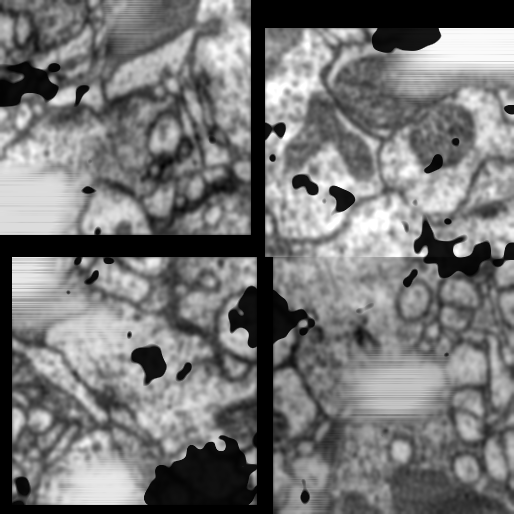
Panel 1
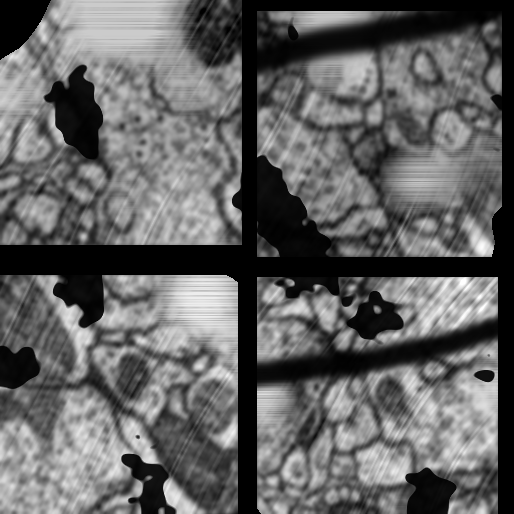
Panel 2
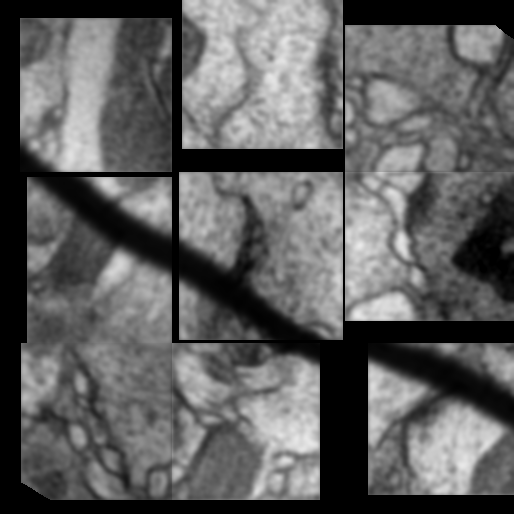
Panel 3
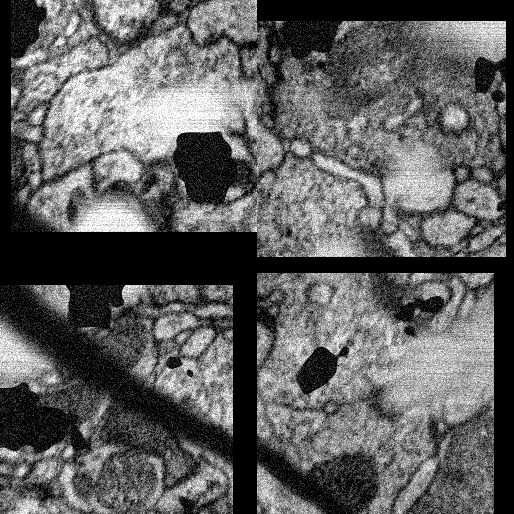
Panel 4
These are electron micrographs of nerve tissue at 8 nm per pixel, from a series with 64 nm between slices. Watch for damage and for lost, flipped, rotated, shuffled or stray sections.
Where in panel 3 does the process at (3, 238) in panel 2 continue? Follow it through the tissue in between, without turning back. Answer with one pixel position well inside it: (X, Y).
(441, 160)

